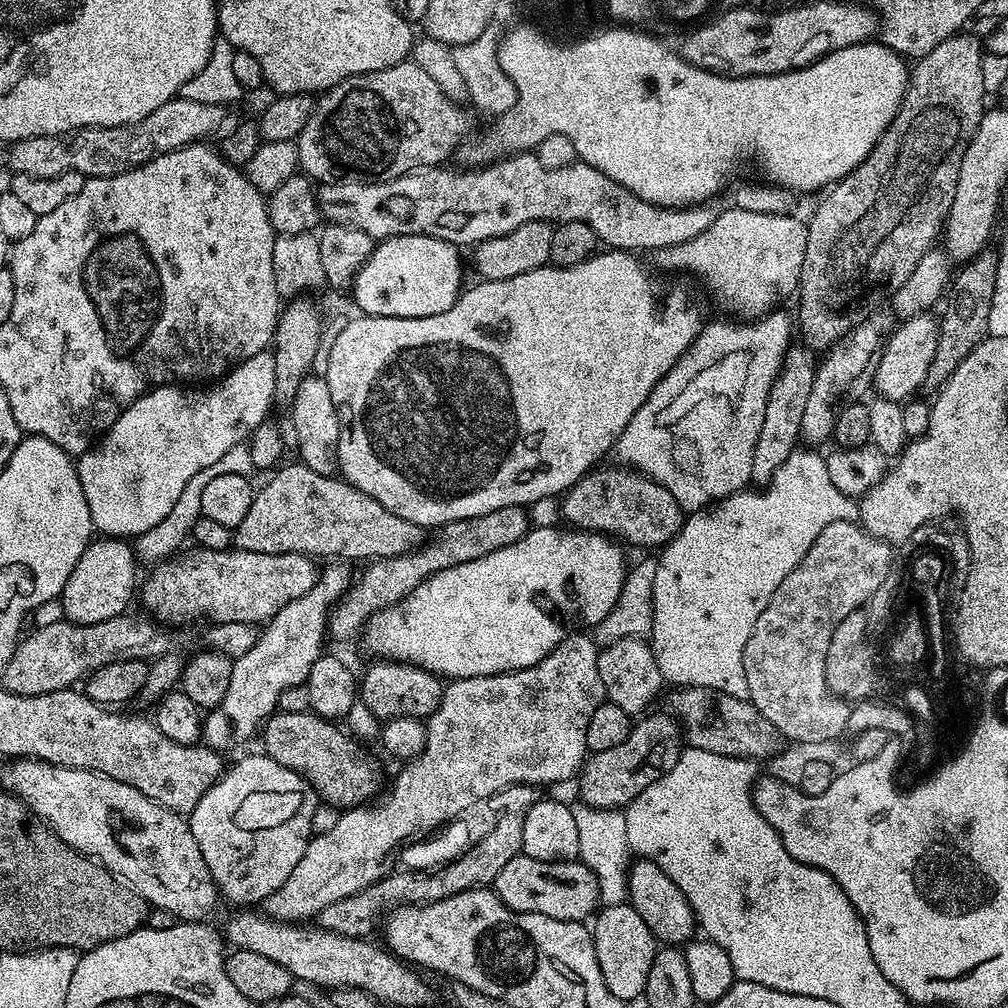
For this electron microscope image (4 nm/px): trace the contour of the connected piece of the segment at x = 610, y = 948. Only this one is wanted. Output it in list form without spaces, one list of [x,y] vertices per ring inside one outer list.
[[[627,902],[601,907],[595,913],[595,920],[596,925],[593,923],[590,928],[592,941],[598,954],[602,978],[610,994],[625,1002],[639,1001],[643,997],[646,978],[658,951],[656,935],[652,933],[650,926],[646,926],[646,922],[642,922],[642,914],[638,914],[638,910],[634,910]]]

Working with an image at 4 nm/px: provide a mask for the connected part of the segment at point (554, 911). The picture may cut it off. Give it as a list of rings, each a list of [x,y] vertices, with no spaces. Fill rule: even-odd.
[[[523,854],[515,856],[499,872],[494,881],[494,891],[511,912],[546,914],[546,918],[584,922],[598,908],[595,875],[576,860],[539,860]]]

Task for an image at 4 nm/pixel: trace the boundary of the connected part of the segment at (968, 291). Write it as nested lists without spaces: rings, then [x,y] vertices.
[[[992,248],[984,249],[970,261],[963,265],[964,268],[955,273],[946,292],[946,303],[943,305],[944,317],[939,317],[940,338],[938,350],[934,352],[934,362],[930,362],[930,370],[926,370],[923,391],[929,394],[939,392],[950,374],[966,358],[966,354],[979,346],[988,336],[990,326],[990,306],[994,306],[994,282],[998,278],[999,253]]]

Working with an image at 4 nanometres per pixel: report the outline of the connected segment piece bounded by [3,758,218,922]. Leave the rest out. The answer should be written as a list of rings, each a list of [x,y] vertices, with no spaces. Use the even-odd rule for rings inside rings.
[[[23,758],[13,759],[4,768],[4,784],[3,787],[11,792],[13,796],[17,796],[39,820],[44,821],[49,828],[53,828],[58,834],[58,838],[62,838],[62,842],[66,842],[74,850],[78,850],[83,856],[91,856],[96,863],[104,865],[117,880],[133,888],[144,903],[153,909],[161,908],[162,910],[172,911],[180,922],[202,922],[208,918],[208,915],[216,908],[216,900],[218,901],[218,893],[216,883],[210,874],[210,870],[206,866],[206,858],[202,858],[202,850],[198,850],[198,842],[194,842],[194,834],[192,833],[191,823],[181,813],[172,812],[166,806],[162,806],[158,802],[154,802],[150,798],[146,798],[146,794],[142,794],[138,790],[134,790],[134,786],[126,786],[126,782],[118,782],[109,776],[103,776],[97,772],[89,772],[88,770],[78,770],[77,768],[67,768],[66,766],[58,766],[51,764],[45,760],[30,760]]]

